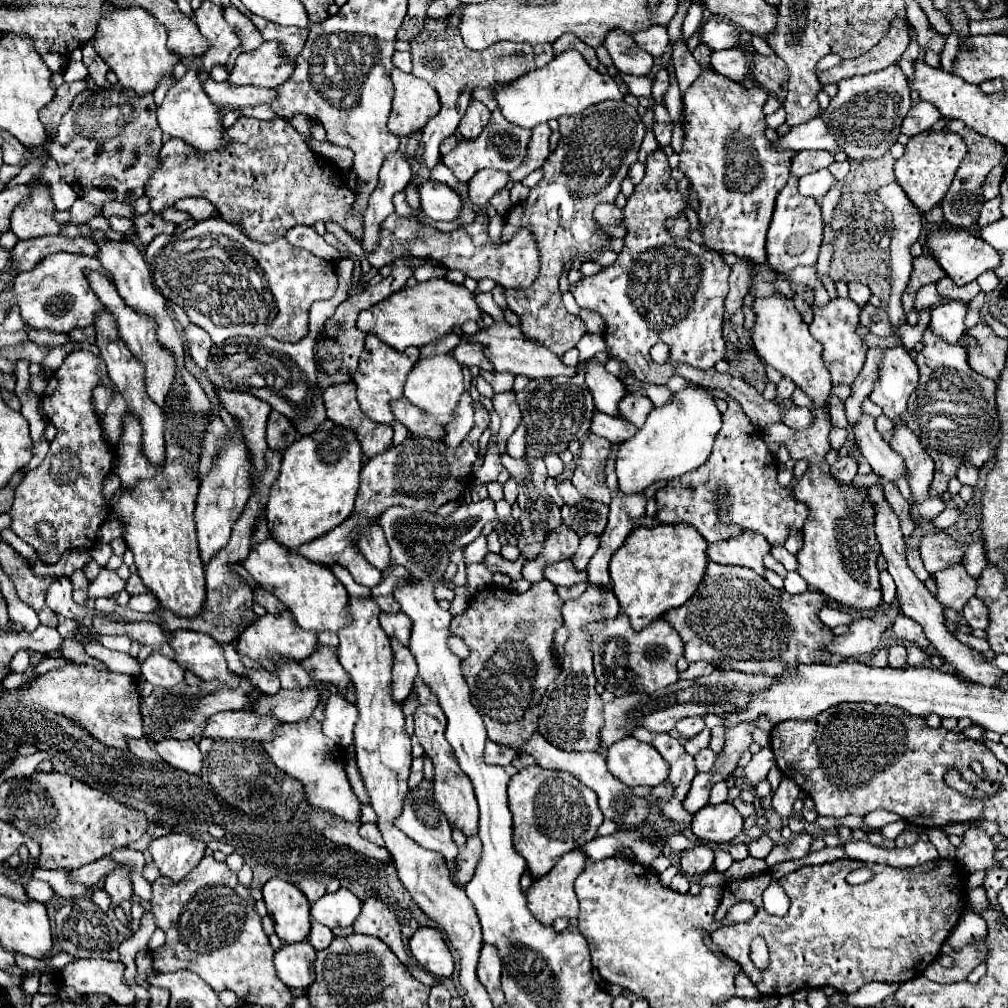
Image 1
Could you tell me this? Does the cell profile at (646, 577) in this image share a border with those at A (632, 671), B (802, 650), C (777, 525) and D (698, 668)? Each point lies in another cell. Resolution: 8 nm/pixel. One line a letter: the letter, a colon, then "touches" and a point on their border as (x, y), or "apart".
A: touches (642, 627)
B: touches (693, 592)
C: touches (689, 525)
D: apart

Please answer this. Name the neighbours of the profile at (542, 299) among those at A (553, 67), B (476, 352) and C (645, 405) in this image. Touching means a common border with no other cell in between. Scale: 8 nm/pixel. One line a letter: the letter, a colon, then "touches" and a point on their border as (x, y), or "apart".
A: touches (589, 106)
B: apart
C: apart

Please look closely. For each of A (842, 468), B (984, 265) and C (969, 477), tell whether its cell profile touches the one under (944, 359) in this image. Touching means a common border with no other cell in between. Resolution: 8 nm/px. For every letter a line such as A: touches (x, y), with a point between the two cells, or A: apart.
A: apart
B: apart
C: touches (967, 463)

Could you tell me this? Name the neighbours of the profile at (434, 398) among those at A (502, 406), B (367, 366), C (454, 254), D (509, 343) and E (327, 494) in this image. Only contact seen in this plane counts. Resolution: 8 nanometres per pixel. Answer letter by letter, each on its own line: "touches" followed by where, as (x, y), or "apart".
A: apart
B: touches (407, 375)
C: apart
D: apart
E: apart

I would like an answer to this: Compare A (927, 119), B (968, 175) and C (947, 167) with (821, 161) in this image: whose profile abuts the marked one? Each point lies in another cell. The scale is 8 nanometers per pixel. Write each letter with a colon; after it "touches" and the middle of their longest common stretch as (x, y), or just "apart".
A: apart
B: apart
C: apart

